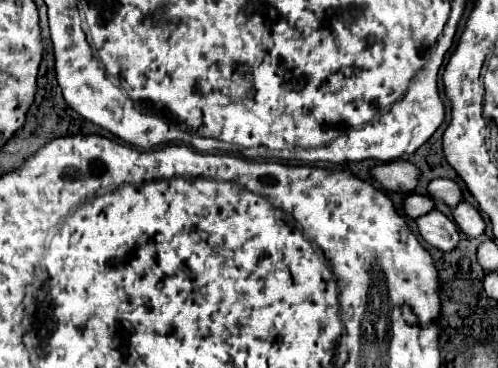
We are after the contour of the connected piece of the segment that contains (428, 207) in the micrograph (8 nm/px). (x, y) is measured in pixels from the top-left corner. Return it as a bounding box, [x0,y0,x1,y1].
[405,193,435,219]

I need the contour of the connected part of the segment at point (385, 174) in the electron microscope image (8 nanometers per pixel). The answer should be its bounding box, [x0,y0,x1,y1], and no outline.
[371,159,419,195]

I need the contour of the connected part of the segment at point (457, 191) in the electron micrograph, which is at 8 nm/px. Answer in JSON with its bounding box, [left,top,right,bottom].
[427,179,463,207]

